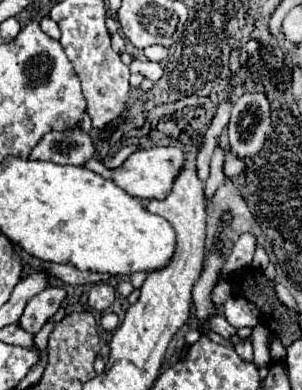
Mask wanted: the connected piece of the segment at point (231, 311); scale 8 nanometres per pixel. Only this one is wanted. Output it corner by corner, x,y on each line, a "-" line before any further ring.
231,297
223,305
223,315
233,327
255,327
259,323
259,311
253,303
241,297

